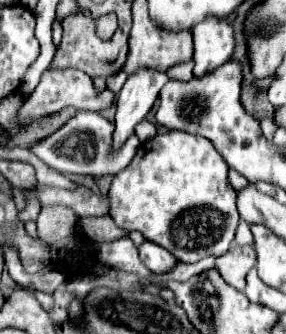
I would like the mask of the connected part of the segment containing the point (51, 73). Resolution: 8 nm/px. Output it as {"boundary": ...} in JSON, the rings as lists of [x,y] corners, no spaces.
{"boundary":[[[46,70],[42,74],[40,84],[36,86],[36,90],[30,94],[30,98],[24,102],[22,110],[20,110],[20,122],[28,124],[36,118],[42,118],[46,114],[54,114],[60,112],[66,106],[74,106],[76,110],[108,110],[114,106],[116,94],[112,94],[112,90],[104,90],[104,92],[96,92],[92,86],[92,80],[88,74],[80,72],[80,70]]]}

